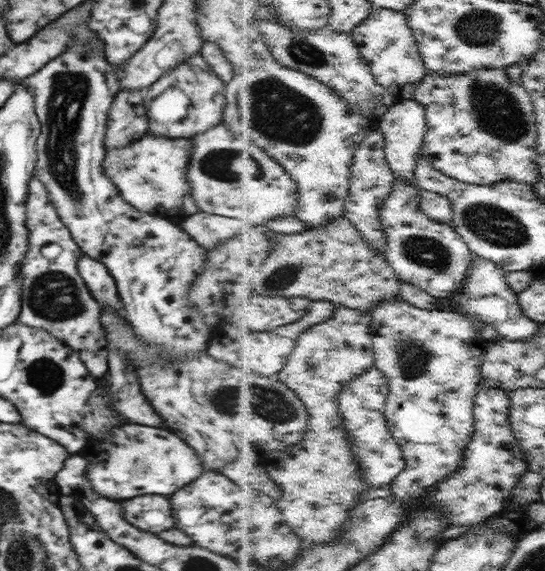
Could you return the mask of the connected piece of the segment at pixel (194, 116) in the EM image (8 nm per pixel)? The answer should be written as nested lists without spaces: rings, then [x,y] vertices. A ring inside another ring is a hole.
[[[195,54],[183,61],[175,69],[172,69],[157,82],[151,85],[149,90],[144,90],[143,100],[146,105],[146,114],[149,114],[149,132],[155,136],[167,136],[167,138],[186,138],[195,136],[199,132],[209,130],[211,126],[217,126],[223,118],[223,110],[225,106],[226,84],[215,75],[215,72],[206,64],[201,54]],[[169,90],[179,90],[181,96],[185,96],[189,100],[189,108],[185,112],[183,118],[175,120],[175,122],[159,122],[153,118],[151,106],[155,102],[157,96],[169,92]]]

